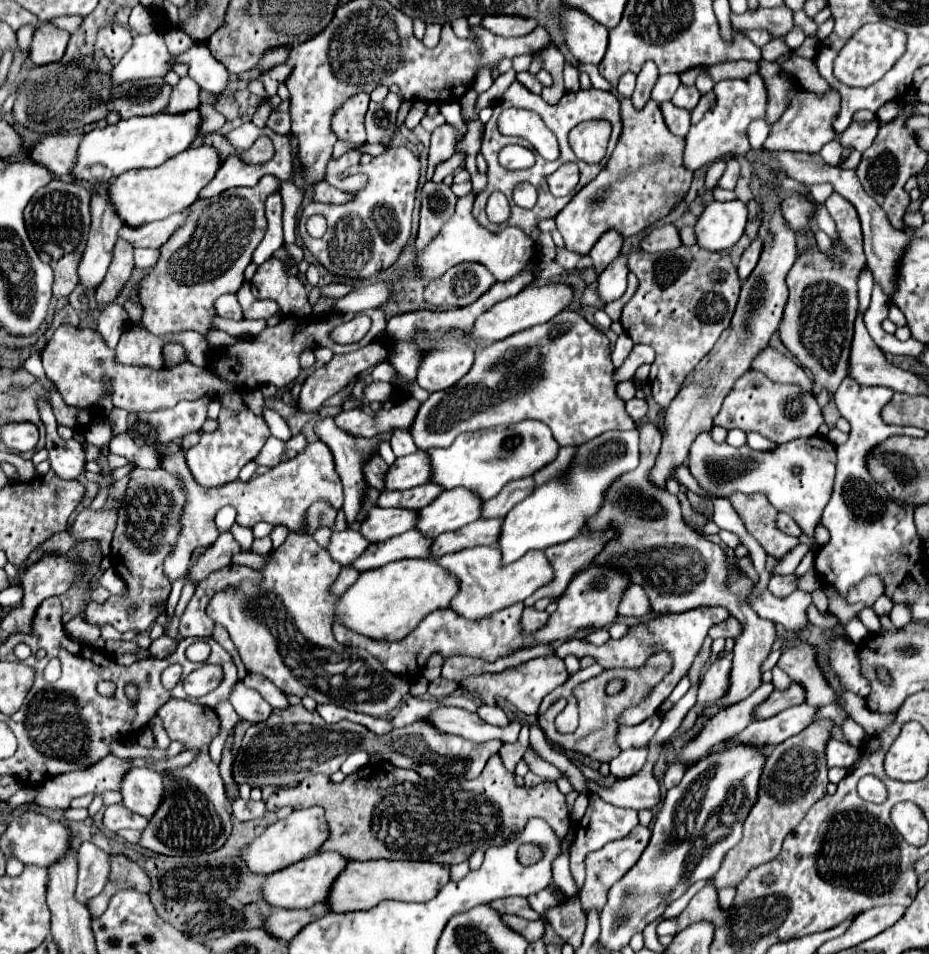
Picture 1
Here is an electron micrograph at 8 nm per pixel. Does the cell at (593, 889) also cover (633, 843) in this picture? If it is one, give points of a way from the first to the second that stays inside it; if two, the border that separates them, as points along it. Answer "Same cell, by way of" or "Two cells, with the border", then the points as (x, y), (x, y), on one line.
Same cell, by way of (591, 884), (593, 860)

